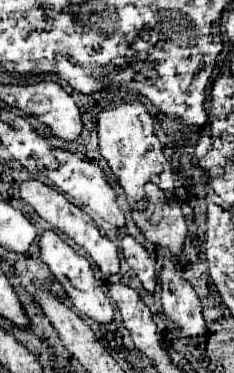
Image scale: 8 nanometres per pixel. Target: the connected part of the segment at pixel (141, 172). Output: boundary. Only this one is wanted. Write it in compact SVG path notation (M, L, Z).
M131 101L131 103L121 103L121 105L113 105L113 107L99 111L97 133L99 133L99 153L109 163L117 181L125 189L129 207L133 207L135 203L139 203L141 209L145 207L141 199L145 197L143 185L147 181L157 183L167 195L171 195L173 191L171 167L163 155L157 135L153 133L153 117L147 113L143 103Z

